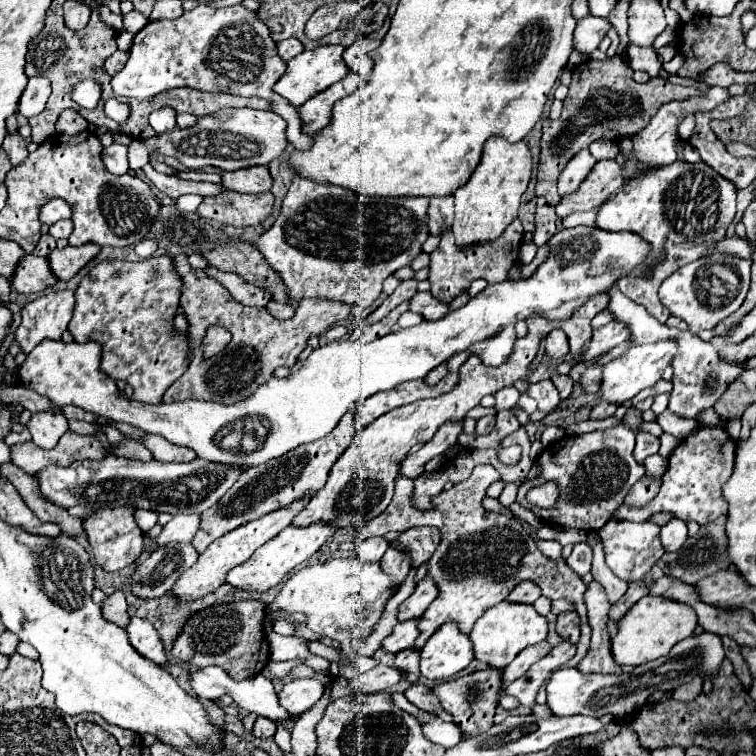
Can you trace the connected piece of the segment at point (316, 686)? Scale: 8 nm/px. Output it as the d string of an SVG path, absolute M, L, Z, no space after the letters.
M292 679L278 693L280 705L290 711L290 715L302 715L310 709L322 695L322 685L318 679Z

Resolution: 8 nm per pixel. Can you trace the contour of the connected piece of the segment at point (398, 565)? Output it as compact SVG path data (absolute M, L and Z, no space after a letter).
M392 545L382 557L382 567L386 567L388 573L394 573L394 577L398 577L398 585L406 579L410 565L412 565L412 557L404 549L398 549Z

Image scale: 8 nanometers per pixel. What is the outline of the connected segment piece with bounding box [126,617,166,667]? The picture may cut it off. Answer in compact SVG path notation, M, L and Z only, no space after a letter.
M130 617L128 621L128 627L126 627L126 633L128 633L128 639L130 643L134 645L134 649L150 659L150 661L156 661L158 665L164 667L166 663L166 653L164 653L164 645L154 629L154 625L148 621L148 619L140 619L140 617Z

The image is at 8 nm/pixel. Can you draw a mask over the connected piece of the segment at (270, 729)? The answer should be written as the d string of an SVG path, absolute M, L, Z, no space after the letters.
M258 717L256 723L254 723L252 733L254 733L254 737L262 737L262 739L274 737L274 733L276 733L276 723L270 721L270 719L266 719L266 717Z

